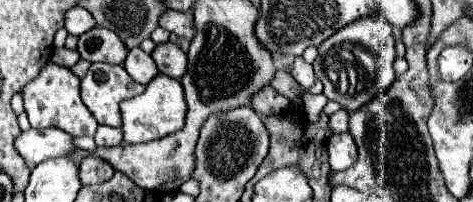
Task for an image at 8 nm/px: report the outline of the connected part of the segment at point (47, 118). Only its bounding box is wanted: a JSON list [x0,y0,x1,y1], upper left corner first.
[24,62,98,136]

